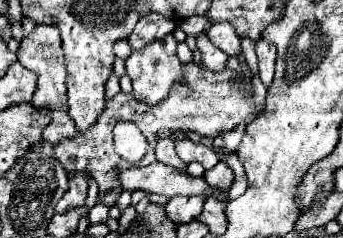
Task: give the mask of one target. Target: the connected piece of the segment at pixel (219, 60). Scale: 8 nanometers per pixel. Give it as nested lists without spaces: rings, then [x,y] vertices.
[[[198,34],[196,40],[198,40],[198,48],[202,50],[202,62],[204,62],[204,66],[210,68],[212,72],[224,72],[228,68],[226,66],[228,56],[222,50],[214,48],[204,34]]]

